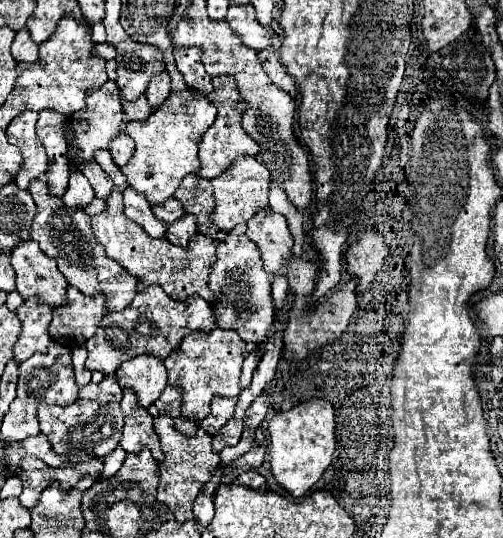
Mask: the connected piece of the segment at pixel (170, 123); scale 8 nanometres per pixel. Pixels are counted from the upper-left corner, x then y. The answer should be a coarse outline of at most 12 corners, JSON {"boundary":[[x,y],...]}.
{"boundary":[[187,88],[147,120],[129,122],[135,156],[121,168],[163,204],[201,168],[215,122],[207,96]]}

